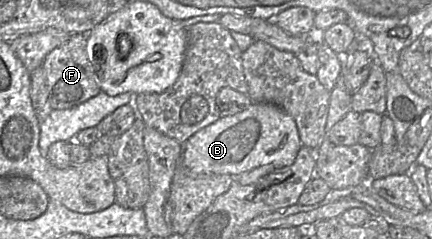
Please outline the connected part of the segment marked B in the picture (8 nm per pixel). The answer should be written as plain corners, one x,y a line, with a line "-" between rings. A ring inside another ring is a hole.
253,102
246,110
222,116
192,135
184,144
183,164
194,174
220,174
237,177
256,167
271,164
290,166
302,147
293,118
269,103

